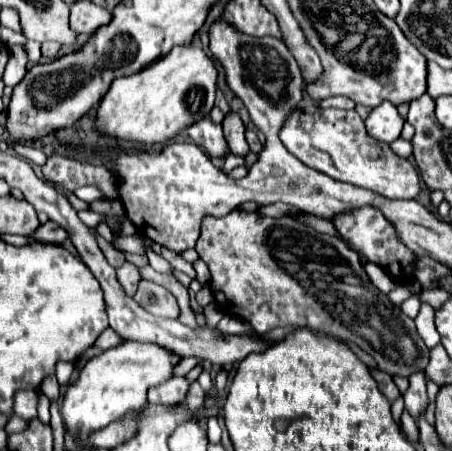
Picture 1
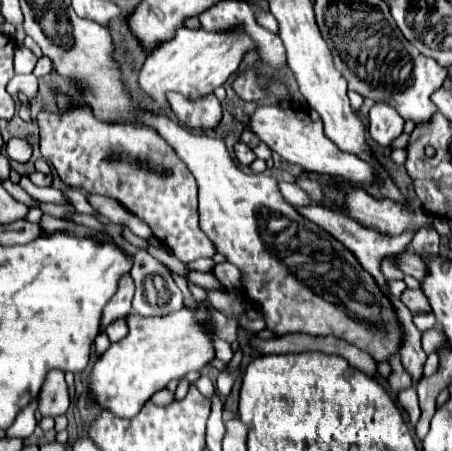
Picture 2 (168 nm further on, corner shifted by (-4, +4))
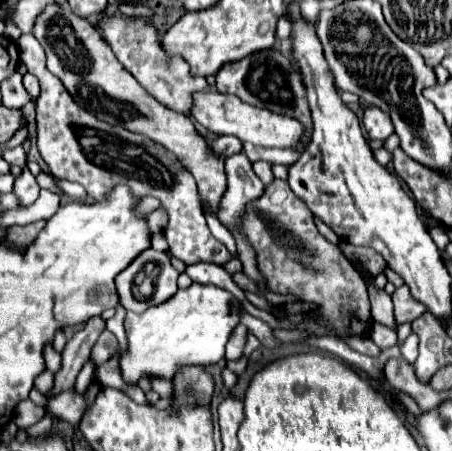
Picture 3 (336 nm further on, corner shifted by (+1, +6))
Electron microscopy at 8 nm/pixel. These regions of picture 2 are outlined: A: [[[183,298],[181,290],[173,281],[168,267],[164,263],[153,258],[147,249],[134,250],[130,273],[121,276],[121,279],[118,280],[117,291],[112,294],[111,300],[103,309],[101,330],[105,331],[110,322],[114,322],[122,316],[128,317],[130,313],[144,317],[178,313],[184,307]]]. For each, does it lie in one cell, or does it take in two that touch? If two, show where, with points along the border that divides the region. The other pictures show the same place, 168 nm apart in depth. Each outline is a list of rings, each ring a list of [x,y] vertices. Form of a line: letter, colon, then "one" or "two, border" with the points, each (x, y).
A: two, border (130, 273), (135, 286), (131, 301), (132, 312)

